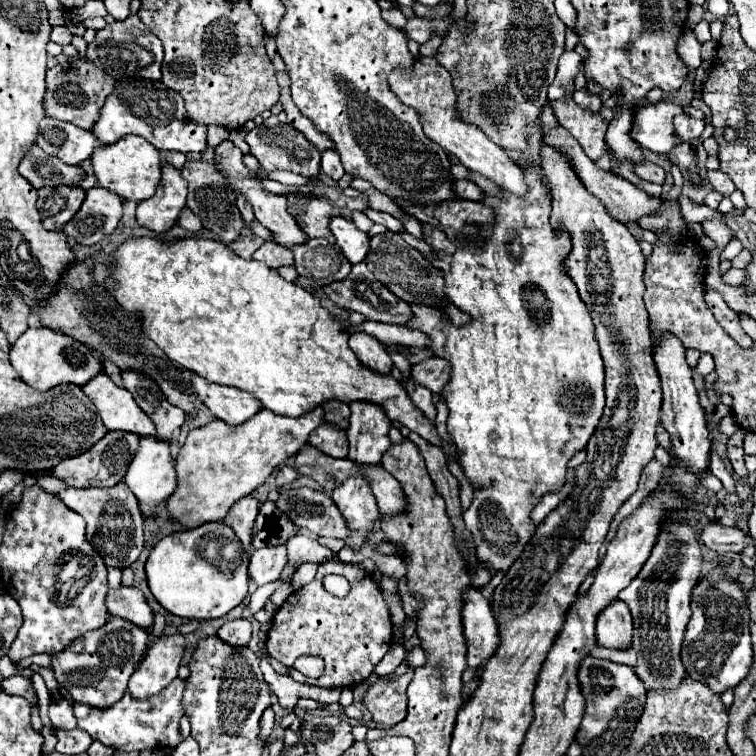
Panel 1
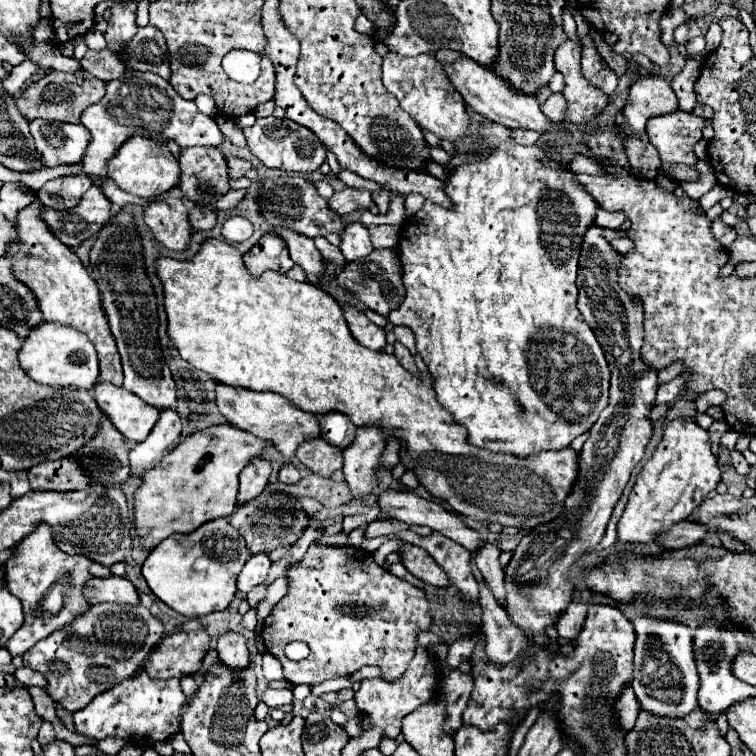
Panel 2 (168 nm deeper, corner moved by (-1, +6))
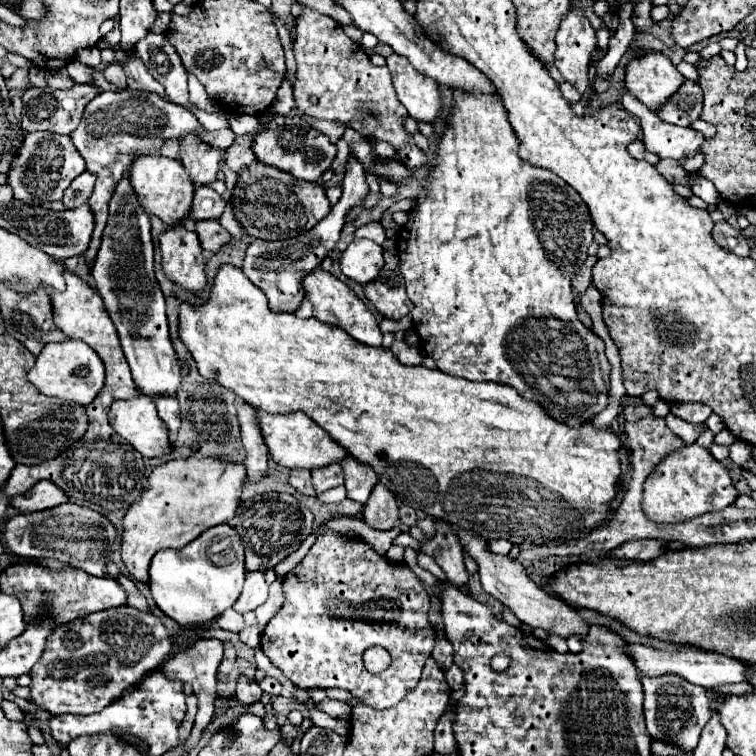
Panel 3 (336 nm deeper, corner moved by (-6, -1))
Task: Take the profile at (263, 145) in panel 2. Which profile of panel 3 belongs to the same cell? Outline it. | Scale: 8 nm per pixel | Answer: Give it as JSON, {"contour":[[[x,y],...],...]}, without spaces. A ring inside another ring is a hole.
{"contour":[[[278,126],[268,128],[256,134],[254,146],[252,146],[256,158],[268,166],[274,166],[278,170],[290,172],[298,180],[318,180],[330,166],[336,156],[336,146],[330,142],[330,138],[316,128],[300,128],[300,126]]]}

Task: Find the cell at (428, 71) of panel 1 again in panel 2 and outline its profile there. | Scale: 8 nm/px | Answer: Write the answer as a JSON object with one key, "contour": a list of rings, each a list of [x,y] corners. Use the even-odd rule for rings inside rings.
{"contour":[[[387,53],[383,57],[383,85],[393,93],[401,107],[427,131],[435,133],[439,139],[461,141],[469,135],[469,113],[465,101],[457,89],[453,89],[445,69],[431,53],[421,53],[417,57],[403,57],[399,53]]]}

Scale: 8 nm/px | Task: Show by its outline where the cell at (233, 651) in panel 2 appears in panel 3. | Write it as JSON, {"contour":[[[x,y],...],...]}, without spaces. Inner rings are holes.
{"contour":[[[242,676],[238,680],[238,688],[236,688],[236,698],[242,706],[250,706],[254,702],[258,702],[262,696],[262,688],[254,682],[254,680],[248,680],[246,676]]]}

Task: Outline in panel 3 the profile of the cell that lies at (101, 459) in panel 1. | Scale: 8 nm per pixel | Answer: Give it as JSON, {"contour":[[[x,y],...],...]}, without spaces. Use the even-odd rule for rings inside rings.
{"contour":[[[38,482],[28,492],[14,496],[10,500],[10,506],[14,506],[22,514],[28,514],[28,512],[48,510],[48,508],[60,506],[64,502],[66,502],[66,494],[62,494],[62,490],[58,490],[58,486],[54,486],[52,482]]]}

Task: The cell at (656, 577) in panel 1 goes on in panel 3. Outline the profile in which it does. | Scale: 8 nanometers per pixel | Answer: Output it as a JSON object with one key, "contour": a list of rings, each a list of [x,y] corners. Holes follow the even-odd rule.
{"contour":[[[642,678],[644,686],[644,716],[648,732],[654,740],[662,740],[678,746],[684,752],[692,752],[700,740],[700,732],[712,716],[708,696],[702,686],[682,682],[682,678]]]}

